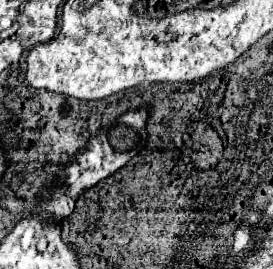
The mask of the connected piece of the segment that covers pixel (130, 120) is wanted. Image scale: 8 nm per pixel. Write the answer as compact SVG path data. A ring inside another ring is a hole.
M146 109L129 110L120 116L120 121L129 127L134 127L136 131L144 131L149 113Z

